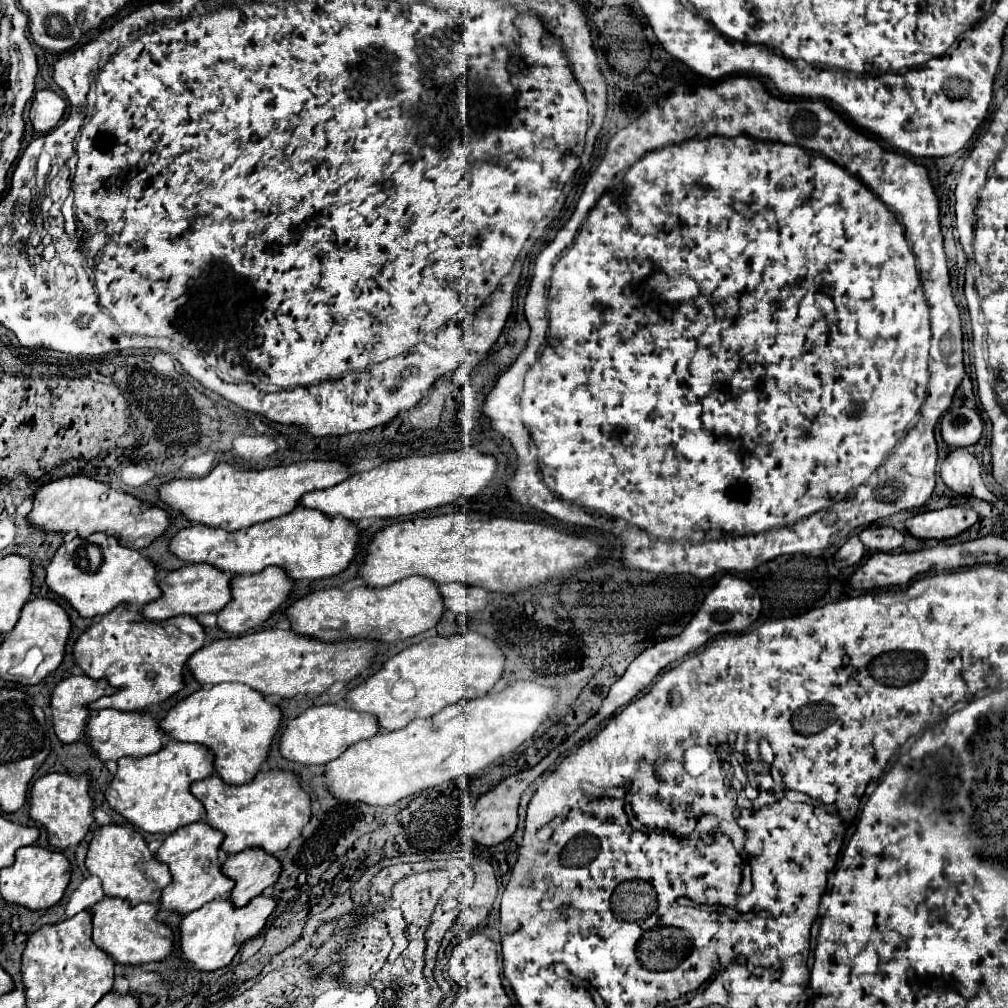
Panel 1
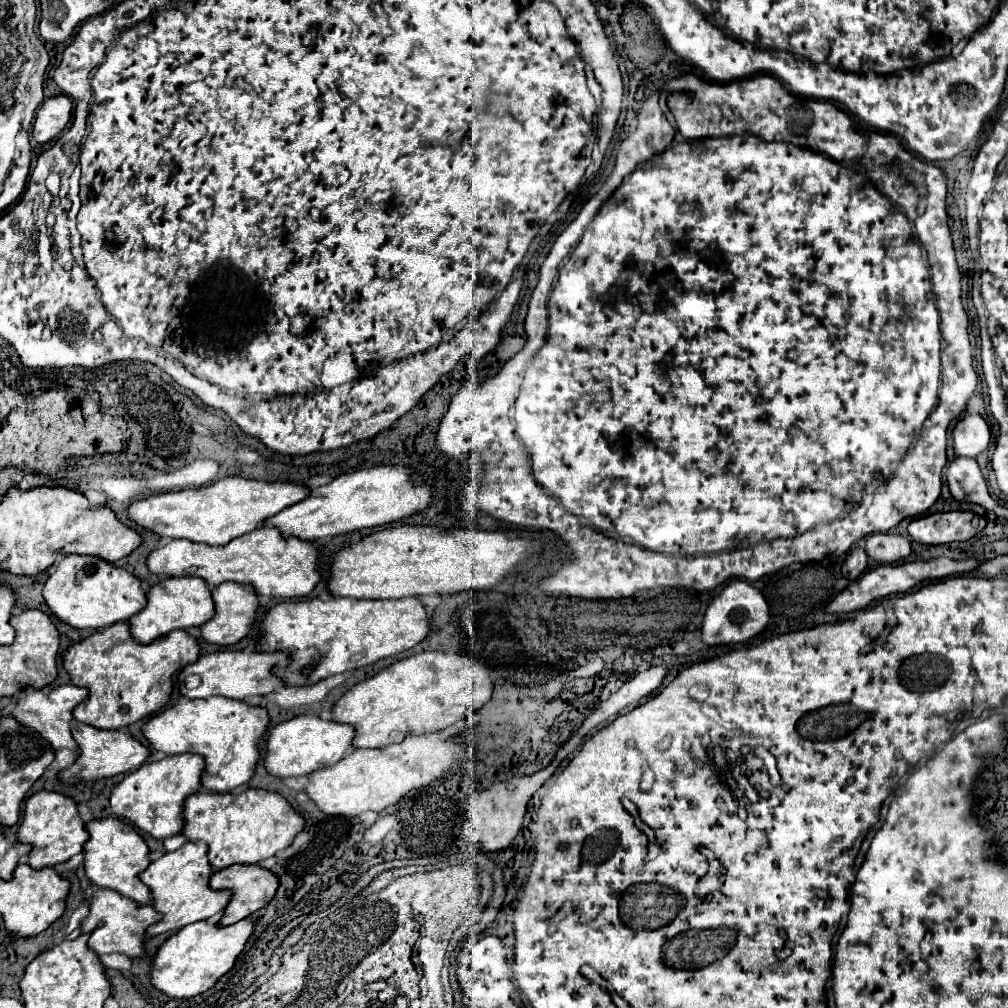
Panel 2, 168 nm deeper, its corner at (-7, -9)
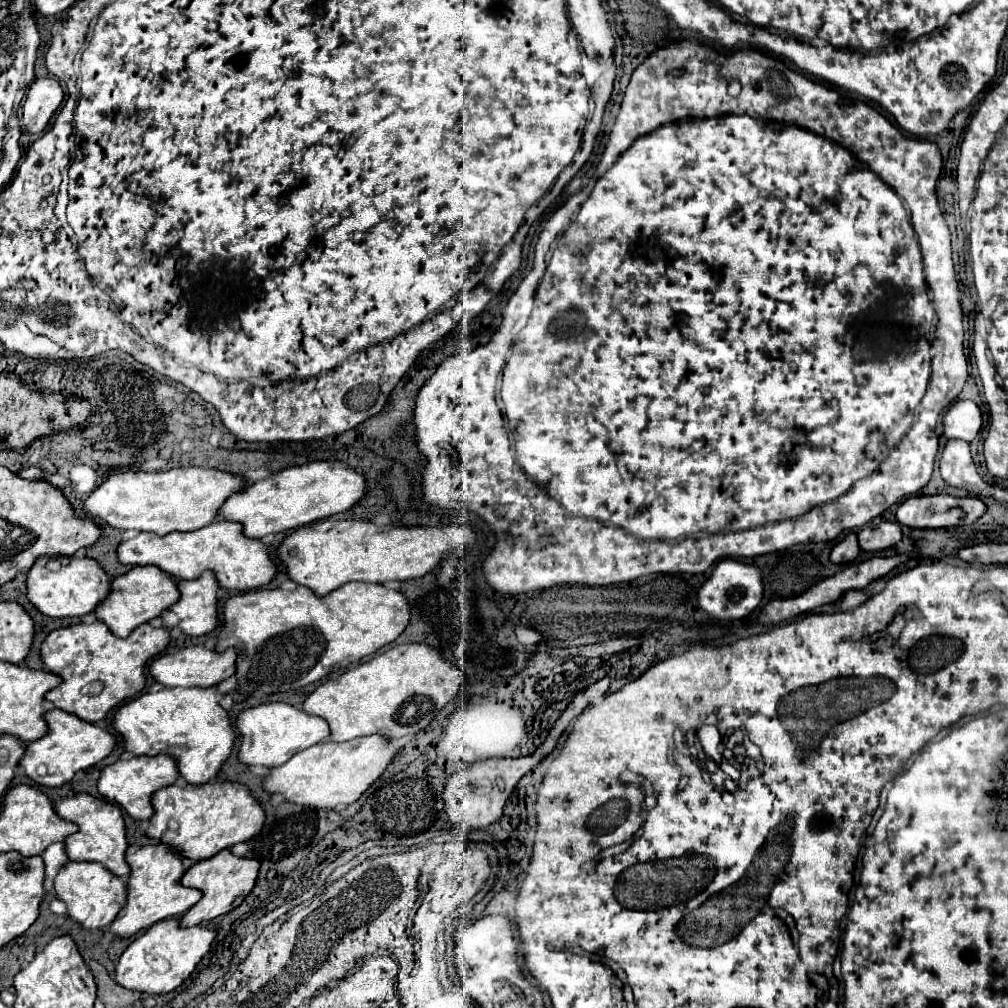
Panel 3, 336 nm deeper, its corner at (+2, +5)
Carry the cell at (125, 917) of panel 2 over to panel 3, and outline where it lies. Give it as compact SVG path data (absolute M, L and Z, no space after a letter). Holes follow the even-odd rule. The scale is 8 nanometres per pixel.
M67 862L61 866L61 870L55 876L55 894L61 902L67 906L67 914L79 922L87 930L107 928L121 906L125 906L127 900L127 884L123 878L113 876L109 870L105 870L101 864L93 862Z

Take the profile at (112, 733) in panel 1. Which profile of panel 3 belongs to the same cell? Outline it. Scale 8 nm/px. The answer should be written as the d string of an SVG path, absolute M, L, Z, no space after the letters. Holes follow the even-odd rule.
M53 708L53 710L47 710L43 718L47 722L47 734L35 742L29 742L19 762L19 766L23 768L23 774L41 786L47 786L47 788L63 786L65 782L73 778L75 772L93 766L95 762L103 760L115 748L113 734L89 722L81 722L73 714Z

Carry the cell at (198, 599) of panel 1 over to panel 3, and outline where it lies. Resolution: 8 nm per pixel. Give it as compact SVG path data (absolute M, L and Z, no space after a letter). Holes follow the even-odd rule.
M135 566L111 582L109 594L97 604L93 614L97 620L105 622L113 634L127 636L137 626L159 617L173 602L177 602L177 580L157 570L157 566Z

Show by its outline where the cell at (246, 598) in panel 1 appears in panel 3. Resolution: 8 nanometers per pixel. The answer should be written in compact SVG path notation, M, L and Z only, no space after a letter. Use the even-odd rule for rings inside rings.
M205 572L205 574L201 574L201 578L195 578L193 582L179 582L177 590L179 590L179 600L159 616L163 628L167 628L167 630L179 628L181 632L185 632L189 636L203 636L211 630L215 630L215 626L217 626L217 598L215 598L215 592L219 590L219 586L215 582L215 576L211 572Z

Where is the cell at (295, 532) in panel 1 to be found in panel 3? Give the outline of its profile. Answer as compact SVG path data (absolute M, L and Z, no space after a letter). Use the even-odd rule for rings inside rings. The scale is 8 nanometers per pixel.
M219 520L193 532L171 532L167 536L139 532L135 538L117 546L117 560L125 566L153 564L177 580L193 580L209 570L215 574L219 588L227 590L255 590L269 584L277 574L277 568L267 554L267 546L261 540L243 536L243 528L237 522Z

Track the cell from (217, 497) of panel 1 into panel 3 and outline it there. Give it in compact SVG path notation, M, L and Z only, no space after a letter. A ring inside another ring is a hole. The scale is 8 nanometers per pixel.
M173 468L169 472L115 472L111 474L101 486L93 490L93 494L83 502L83 510L87 516L97 518L111 528L117 530L139 530L139 532L155 532L155 534L169 534L173 530L177 532L191 532L197 528L203 528L211 524L217 518L217 510L221 504L237 490L243 488L243 480L235 474L221 472L221 470L209 470L209 468Z

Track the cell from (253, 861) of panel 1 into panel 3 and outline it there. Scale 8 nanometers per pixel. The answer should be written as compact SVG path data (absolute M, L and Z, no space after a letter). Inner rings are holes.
M221 850L219 854L215 854L209 860L199 860L197 864L193 864L191 868L185 870L181 884L189 886L189 888L197 888L203 892L201 900L189 908L183 916L181 916L181 926L189 928L189 926L199 926L203 922L215 920L227 912L231 912L233 908L237 908L245 896L253 890L255 880L257 880L257 870L259 870L259 862L251 860L251 858L237 858L233 856L229 850Z

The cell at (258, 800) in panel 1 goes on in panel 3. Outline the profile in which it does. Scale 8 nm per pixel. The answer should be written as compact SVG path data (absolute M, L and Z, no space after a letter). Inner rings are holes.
M207 782L201 786L171 784L157 790L151 804L155 814L149 818L145 836L159 840L183 858L195 862L211 858L237 842L247 842L261 832L265 822L265 812L259 802L249 794L247 786L237 782Z

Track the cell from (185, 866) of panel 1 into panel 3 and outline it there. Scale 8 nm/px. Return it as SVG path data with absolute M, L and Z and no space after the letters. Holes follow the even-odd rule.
M149 844L139 848L135 854L127 854L125 860L131 868L127 878L127 902L107 928L115 938L131 938L137 932L151 928L155 922L181 916L193 904L199 902L201 898L199 890L185 888L179 884L181 874L185 872L183 858L177 852L173 852L169 846Z

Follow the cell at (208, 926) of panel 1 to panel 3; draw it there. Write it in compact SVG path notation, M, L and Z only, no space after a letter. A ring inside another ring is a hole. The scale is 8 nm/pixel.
M177 918L157 922L143 936L133 940L127 946L127 950L121 954L115 966L115 980L127 990L137 990L145 994L173 992L191 976L195 966L209 952L213 938L215 938L215 928L213 930L205 926L181 928Z

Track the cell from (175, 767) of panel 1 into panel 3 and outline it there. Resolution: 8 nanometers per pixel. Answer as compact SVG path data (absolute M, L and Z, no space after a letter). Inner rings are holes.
M139 756L129 760L117 760L103 768L97 790L103 798L107 798L113 804L119 804L131 818L135 820L149 820L153 816L151 808L151 796L153 792L175 784L179 778L177 764L171 756Z

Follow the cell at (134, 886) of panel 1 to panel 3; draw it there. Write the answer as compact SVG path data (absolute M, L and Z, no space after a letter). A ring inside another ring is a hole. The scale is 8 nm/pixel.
M73 794L73 796L65 796L55 804L55 812L77 824L77 832L65 838L65 852L69 856L69 860L77 860L77 862L99 862L103 864L107 870L111 870L113 874L127 878L129 876L129 866L125 862L125 850L127 850L127 838L125 838L125 824L123 824L123 816L121 810L115 804L109 804L103 798L95 798L91 794Z

